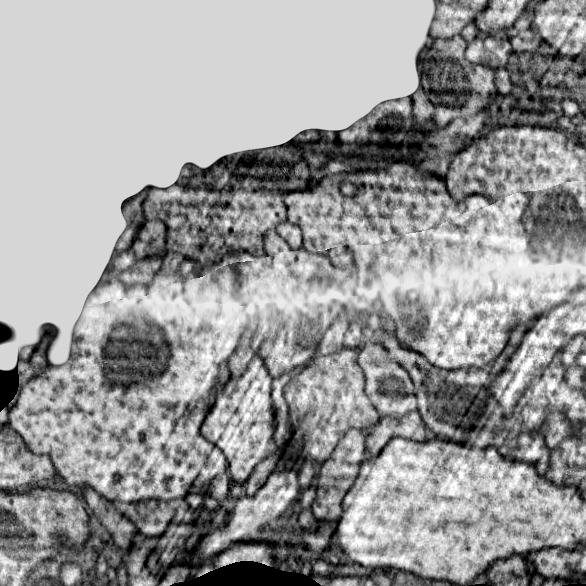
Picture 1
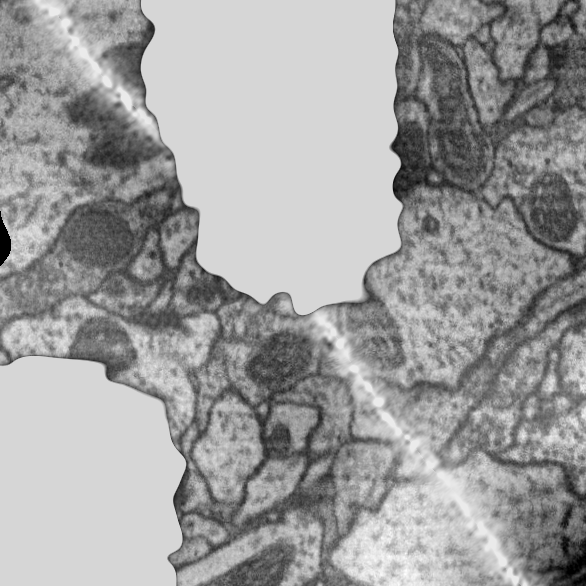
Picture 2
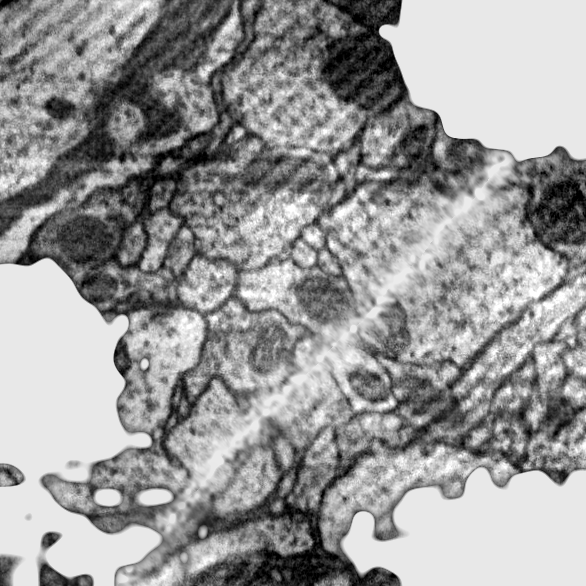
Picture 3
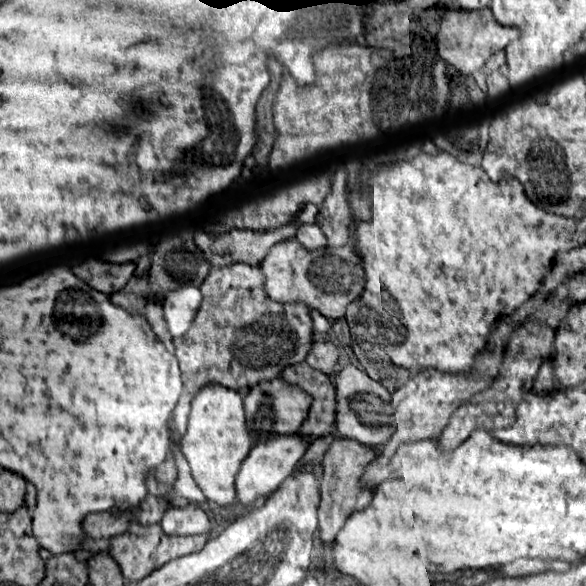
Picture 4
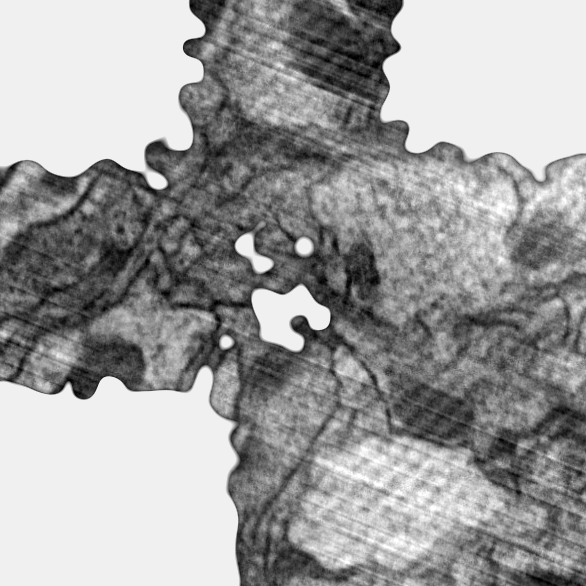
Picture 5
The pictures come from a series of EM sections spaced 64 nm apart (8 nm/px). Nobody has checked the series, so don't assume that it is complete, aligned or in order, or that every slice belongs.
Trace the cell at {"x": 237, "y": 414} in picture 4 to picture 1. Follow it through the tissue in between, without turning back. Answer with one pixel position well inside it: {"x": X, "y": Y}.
{"x": 242, "y": 424}

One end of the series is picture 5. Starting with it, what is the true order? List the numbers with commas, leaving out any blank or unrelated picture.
5, 1, 3, 2, 4

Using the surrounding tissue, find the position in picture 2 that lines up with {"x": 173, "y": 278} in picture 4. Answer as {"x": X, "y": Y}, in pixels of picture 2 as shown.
{"x": 193, "y": 306}

